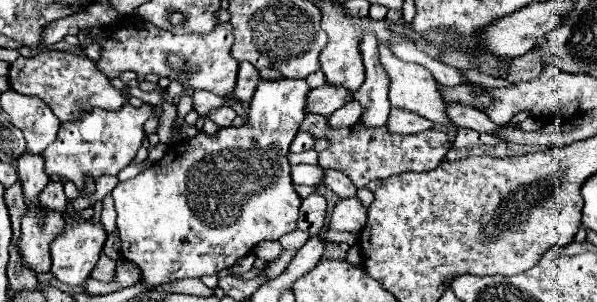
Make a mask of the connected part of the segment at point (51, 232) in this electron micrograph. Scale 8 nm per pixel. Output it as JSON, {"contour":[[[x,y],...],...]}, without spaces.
{"contour":[[[28,206],[26,218],[22,218],[22,238],[18,246],[22,246],[22,258],[26,258],[26,266],[36,272],[50,270],[50,242],[62,232],[62,216],[60,212],[48,210],[44,224],[36,218],[36,208]]]}

